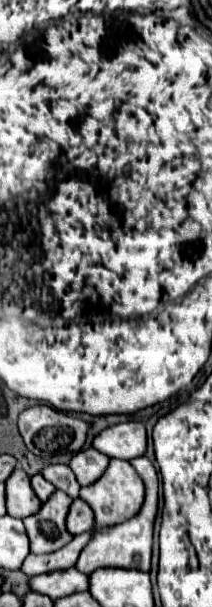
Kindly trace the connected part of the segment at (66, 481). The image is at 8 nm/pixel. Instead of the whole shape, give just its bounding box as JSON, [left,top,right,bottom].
[42,465,80,497]

